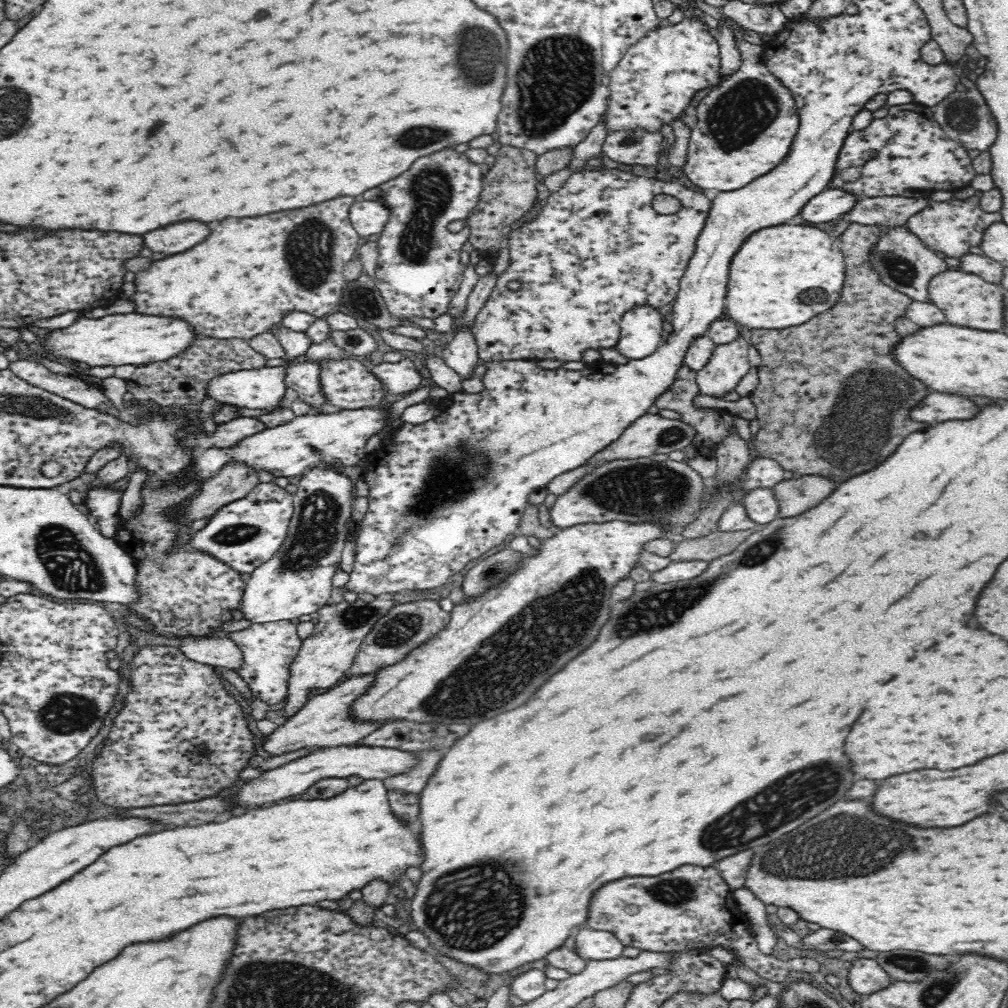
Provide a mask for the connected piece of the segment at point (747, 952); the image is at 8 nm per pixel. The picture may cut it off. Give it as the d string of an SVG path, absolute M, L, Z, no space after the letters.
M716 865L688 866L662 876L634 880L624 878L606 884L600 890L596 910L590 914L585 926L613 932L624 946L634 946L640 951L668 953L677 949L707 950L722 946L770 982L784 982L790 971L806 972L815 977L822 973L820 964L812 958L802 956L780 960L760 952L751 932L750 920L738 908L733 890Z

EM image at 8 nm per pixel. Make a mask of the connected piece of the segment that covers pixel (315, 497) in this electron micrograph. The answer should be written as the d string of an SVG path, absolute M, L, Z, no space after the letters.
M328 468L308 469L296 479L296 483L298 488L293 494L293 515L283 546L271 556L268 562L256 567L256 570L250 573L247 587L244 589L241 604L243 619L255 624L282 620L296 622L297 618L304 615L315 617L320 609L328 604L328 598L332 596L332 576L338 570L346 540L352 540L352 528L354 527L352 510L356 502L354 484L357 484L357 489L360 489L357 495L362 493L363 484L352 482L340 470Z

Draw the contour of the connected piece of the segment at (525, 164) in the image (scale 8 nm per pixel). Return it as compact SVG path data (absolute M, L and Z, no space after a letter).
M502 145L493 166L483 176L483 191L476 208L470 212L466 220L450 222L448 229L457 233L469 226L471 229L468 241L473 248L484 256L496 255L504 245L502 242L504 227L527 215L537 203L536 184L541 180L536 169L538 158L539 155L532 150Z

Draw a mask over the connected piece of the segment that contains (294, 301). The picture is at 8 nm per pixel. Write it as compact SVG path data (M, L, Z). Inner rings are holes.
M336 198L336 200L328 200L324 204L316 204L312 208L300 208L296 212L278 212L276 216L260 216L260 220L240 220L240 218L228 218L220 224L210 224L210 236L204 240L204 244L198 244L196 248L192 248L192 252L184 252L180 256L168 256L164 260L154 262L148 270L138 272L134 280L136 284L136 293L130 300L134 301L138 314L150 314L150 316L172 316L172 318L182 318L186 320L190 326L194 326L194 336L212 337L217 339L242 339L250 340L257 334L265 332L274 332L282 324L283 316L292 311L307 312L309 315L320 318L328 312L332 312L334 307L338 305L338 300L342 296L342 288L345 288L347 280L344 278L344 268L350 260L356 258L358 240L360 235L356 229L352 227L348 220L348 210L352 206L354 198Z

